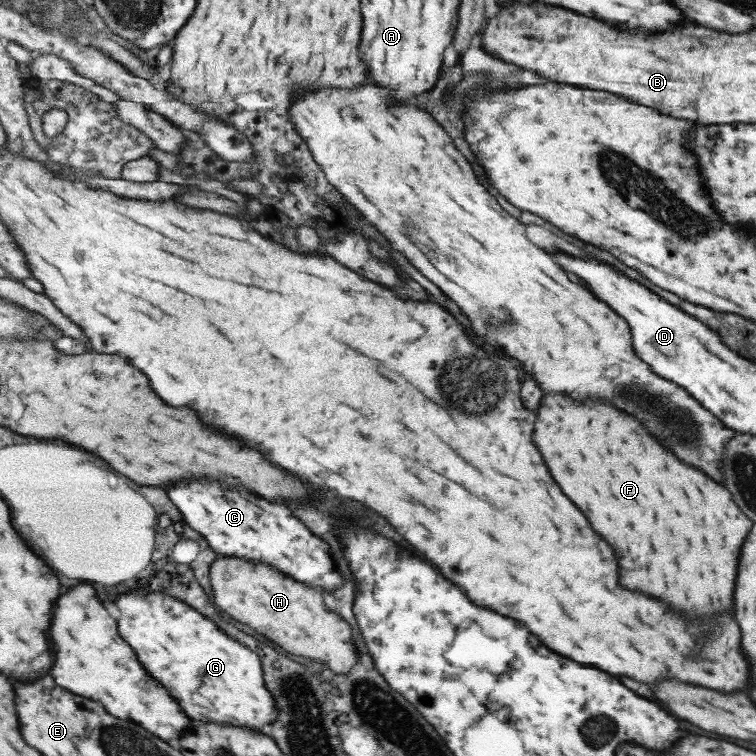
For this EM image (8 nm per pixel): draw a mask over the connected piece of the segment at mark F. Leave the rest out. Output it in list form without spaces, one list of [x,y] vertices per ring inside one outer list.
[[[551,392],[551,394],[545,394],[543,404],[537,413],[535,444],[539,444],[539,450],[543,452],[547,466],[551,468],[551,474],[555,476],[555,480],[559,480],[563,492],[567,492],[567,496],[571,496],[571,500],[575,500],[575,504],[579,504],[579,508],[583,508],[583,512],[587,512],[587,516],[591,516],[591,524],[595,524],[595,532],[599,532],[599,536],[603,536],[603,540],[611,540],[611,544],[615,544],[615,552],[619,552],[619,560],[623,560],[623,584],[627,584],[627,588],[631,588],[631,590],[641,590],[645,594],[659,596],[661,600],[665,600],[671,608],[675,608],[683,616],[701,616],[701,614],[715,614],[719,610],[729,610],[739,546],[751,526],[751,520],[747,520],[747,516],[743,516],[743,512],[731,502],[729,492],[723,486],[719,486],[717,482],[713,482],[709,476],[705,476],[701,470],[677,460],[649,432],[645,432],[645,428],[635,418],[627,416],[621,410],[615,410],[607,402],[589,400],[589,402],[579,404],[575,400],[569,402],[567,394]]]

